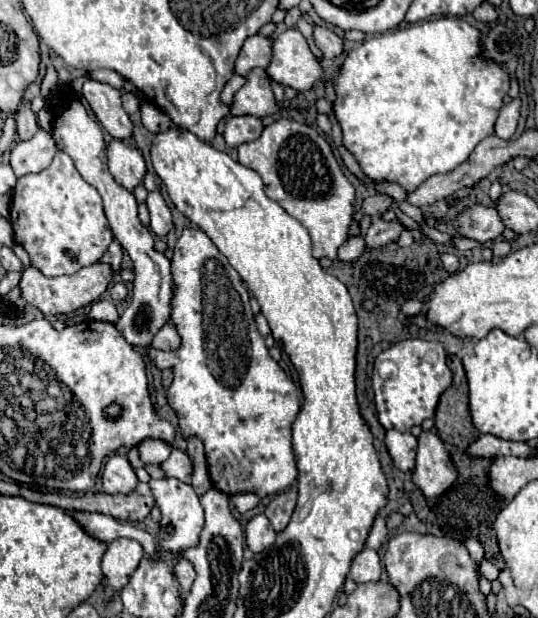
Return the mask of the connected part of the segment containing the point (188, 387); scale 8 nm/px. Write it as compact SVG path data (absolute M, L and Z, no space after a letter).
M185 227L171 257L171 273L175 281L171 321L181 335L181 349L157 351L149 347L149 357L155 359L159 369L173 367L175 377L167 389L169 405L179 415L179 427L185 437L199 435L205 445L209 477L213 487L227 495L253 491L261 497L283 491L297 479L297 461L293 453L291 429L301 399L295 383L271 359L263 335L255 327L249 293L239 273L221 257L219 249L199 227Z

